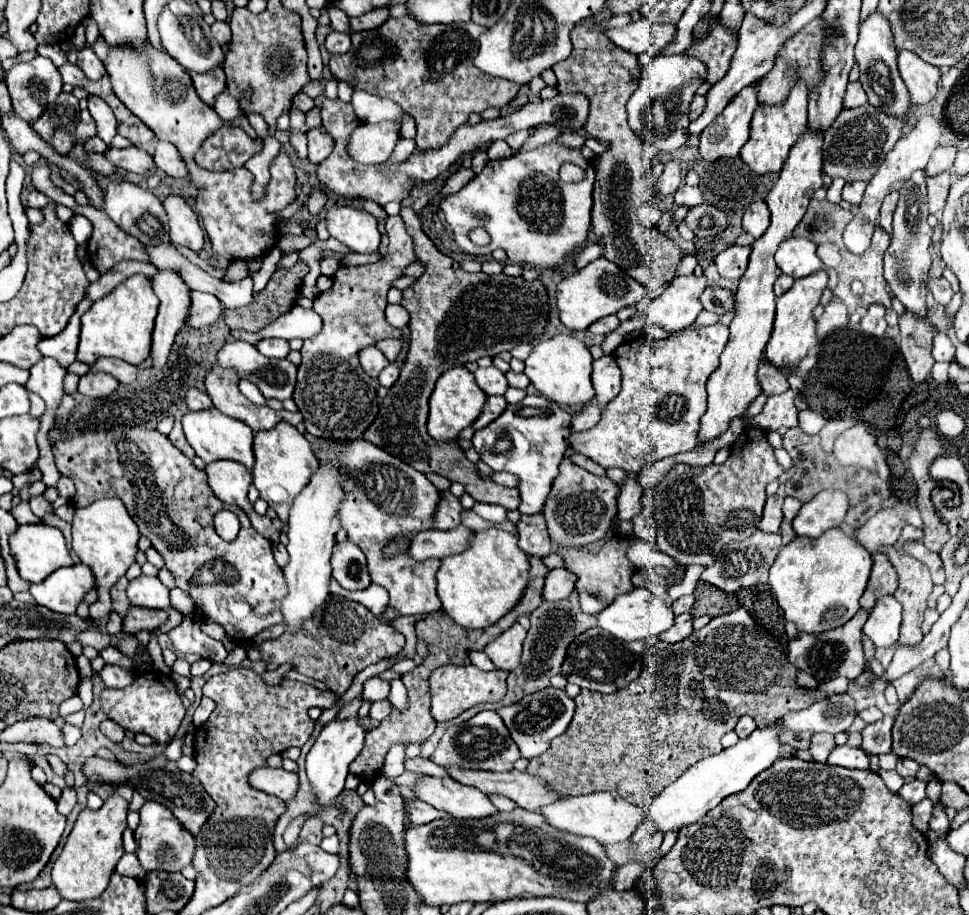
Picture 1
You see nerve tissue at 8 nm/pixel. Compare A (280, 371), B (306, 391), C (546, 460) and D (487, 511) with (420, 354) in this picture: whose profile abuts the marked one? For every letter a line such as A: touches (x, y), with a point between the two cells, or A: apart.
A: apart
B: touches (409, 235)
C: touches (519, 497)
D: touches (493, 503)

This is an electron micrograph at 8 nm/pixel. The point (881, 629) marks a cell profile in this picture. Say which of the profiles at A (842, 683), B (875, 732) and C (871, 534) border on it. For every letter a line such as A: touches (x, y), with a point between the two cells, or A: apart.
A: apart
B: apart
C: apart

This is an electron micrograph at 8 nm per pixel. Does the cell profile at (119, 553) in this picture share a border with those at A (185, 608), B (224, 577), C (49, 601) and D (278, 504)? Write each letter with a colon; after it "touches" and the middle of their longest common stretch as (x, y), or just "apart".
A: apart
B: touches (123, 505)
C: touches (91, 571)
D: apart

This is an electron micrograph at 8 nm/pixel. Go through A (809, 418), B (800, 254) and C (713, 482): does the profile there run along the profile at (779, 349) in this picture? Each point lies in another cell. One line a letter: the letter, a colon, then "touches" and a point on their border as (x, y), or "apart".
A: apart
B: touches (809, 275)
C: apart

